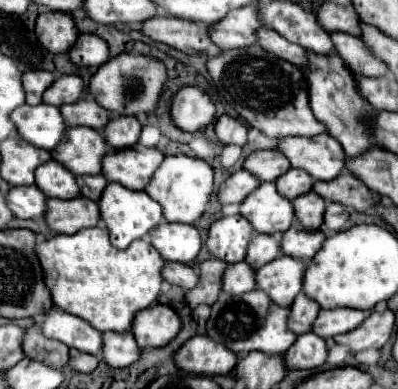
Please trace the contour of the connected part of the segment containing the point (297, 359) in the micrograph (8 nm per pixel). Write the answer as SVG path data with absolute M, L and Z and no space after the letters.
M316 333L298 335L298 341L284 353L288 369L318 369L326 363L328 345Z

